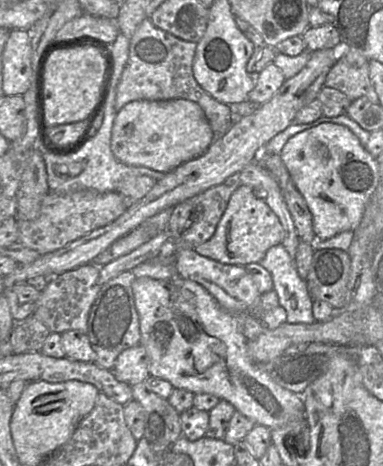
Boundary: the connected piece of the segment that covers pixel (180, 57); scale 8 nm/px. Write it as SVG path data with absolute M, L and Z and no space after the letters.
M150 18L143 20L130 40L128 60L117 86L116 112L134 100L187 99L203 109L216 138L225 135L232 126L232 110L230 105L209 95L195 80L192 66L196 47L197 43L184 41L156 27Z

